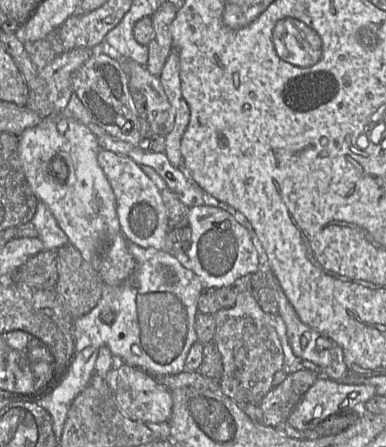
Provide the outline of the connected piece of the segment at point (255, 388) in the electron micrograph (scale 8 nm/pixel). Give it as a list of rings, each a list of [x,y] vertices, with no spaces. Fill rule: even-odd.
[[[249,290],[237,295],[233,307],[221,308],[214,317],[214,341],[223,361],[219,382],[221,391],[239,405],[259,405],[273,388],[274,376],[284,364],[284,351],[274,326],[274,317],[259,307]]]

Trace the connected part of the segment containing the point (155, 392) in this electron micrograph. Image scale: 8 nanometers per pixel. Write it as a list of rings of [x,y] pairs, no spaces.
[[[118,363],[109,371],[106,382],[117,406],[131,420],[162,423],[170,419],[173,409],[171,391],[147,372],[125,363]]]

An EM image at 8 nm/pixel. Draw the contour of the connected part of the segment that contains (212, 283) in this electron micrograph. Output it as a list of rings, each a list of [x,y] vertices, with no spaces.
[[[204,204],[190,208],[188,226],[191,229],[191,245],[186,263],[204,287],[218,289],[229,286],[236,279],[258,271],[258,254],[249,232],[224,207]]]

